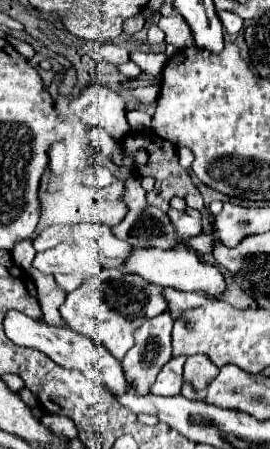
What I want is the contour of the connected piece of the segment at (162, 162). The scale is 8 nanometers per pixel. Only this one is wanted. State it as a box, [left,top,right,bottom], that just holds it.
[124,132,206,212]

